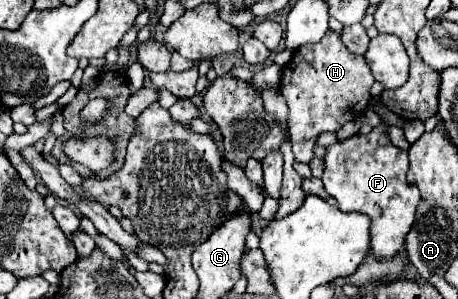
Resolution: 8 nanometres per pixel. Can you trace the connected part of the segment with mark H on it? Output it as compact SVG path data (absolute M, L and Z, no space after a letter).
M328 29L322 41L314 45L302 45L294 51L280 81L280 93L288 103L288 133L296 161L308 163L314 153L314 139L322 131L336 131L346 121L352 121L370 103L370 87L374 77L362 55L350 53L340 35Z

